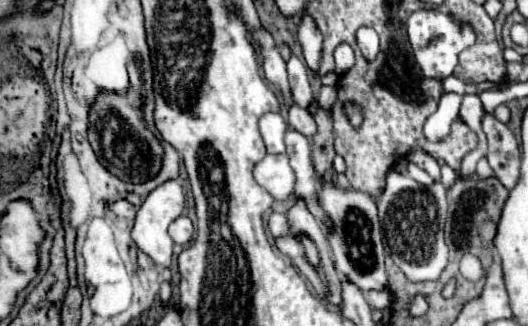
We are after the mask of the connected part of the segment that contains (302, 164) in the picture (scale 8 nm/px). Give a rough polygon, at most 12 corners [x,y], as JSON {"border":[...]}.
{"border":[[287,126],[287,154],[297,174],[295,196],[309,212],[323,226],[325,214],[313,202],[315,170],[309,138]]}

